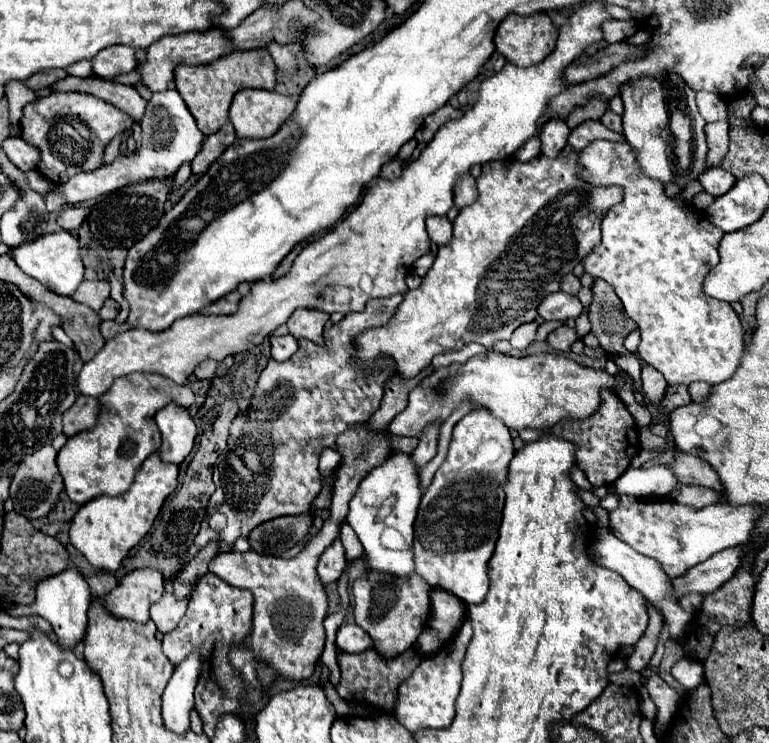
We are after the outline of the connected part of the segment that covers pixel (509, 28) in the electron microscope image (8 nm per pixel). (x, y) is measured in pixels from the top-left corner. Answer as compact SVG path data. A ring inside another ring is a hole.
M547 14L527 18L507 16L497 28L495 46L507 62L525 68L543 62L551 54L551 48L555 48L555 36L559 36L559 28L553 26Z

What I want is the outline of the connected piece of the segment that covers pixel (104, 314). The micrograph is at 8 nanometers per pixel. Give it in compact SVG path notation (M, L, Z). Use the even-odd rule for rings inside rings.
M109 298L109 300L105 300L105 304L103 304L99 316L101 316L101 320L113 320L113 318L119 314L119 310L121 310L119 304Z

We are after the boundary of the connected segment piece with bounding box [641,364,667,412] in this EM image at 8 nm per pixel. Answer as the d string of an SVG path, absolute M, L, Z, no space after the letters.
M647 364L641 366L641 380L643 380L643 392L645 392L647 398L651 400L653 408L655 408L657 412L661 412L661 410L659 410L659 402L661 402L663 396L665 396L667 382L663 380L663 376L661 376L659 372L655 372L655 368L651 368L651 366L647 366Z

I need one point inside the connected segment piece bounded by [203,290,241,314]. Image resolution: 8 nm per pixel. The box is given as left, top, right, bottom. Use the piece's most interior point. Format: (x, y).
(228, 304)

